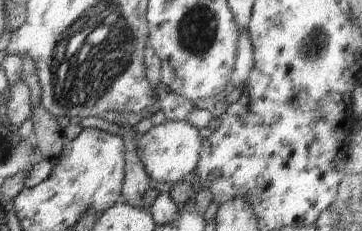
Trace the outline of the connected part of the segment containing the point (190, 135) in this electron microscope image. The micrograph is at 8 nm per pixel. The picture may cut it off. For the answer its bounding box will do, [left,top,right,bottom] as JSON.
[136,121,203,183]

